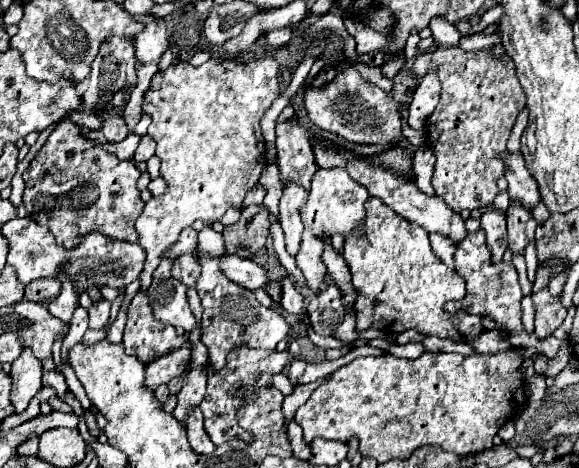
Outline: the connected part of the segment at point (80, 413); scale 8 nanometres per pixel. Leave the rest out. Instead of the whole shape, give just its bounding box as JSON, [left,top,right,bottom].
[42,370,86,434]

